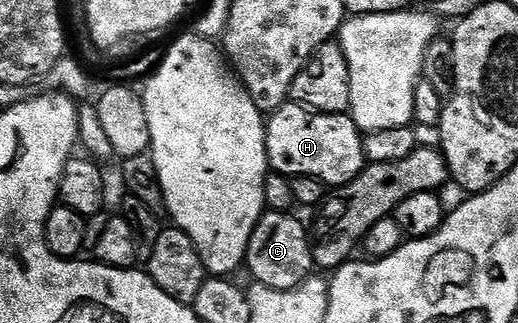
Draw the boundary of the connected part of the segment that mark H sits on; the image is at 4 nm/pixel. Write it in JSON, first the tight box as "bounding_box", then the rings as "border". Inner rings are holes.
{"bounding_box":[264,102,366,186],"border":[[[286,102],[278,111],[267,117],[264,125],[266,134],[266,154],[268,166],[273,172],[289,178],[293,176],[309,176],[321,180],[325,186],[348,184],[366,166],[364,159],[364,136],[351,115],[339,112],[317,112],[303,104]]]}

